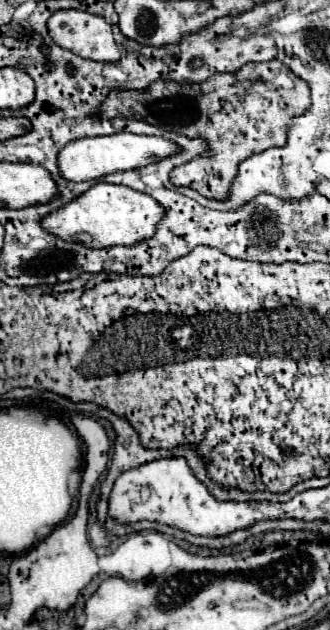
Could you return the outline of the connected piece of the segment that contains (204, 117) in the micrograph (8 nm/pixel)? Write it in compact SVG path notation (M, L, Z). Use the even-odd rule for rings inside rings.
M279 59L265 63L245 63L235 73L215 73L203 83L159 81L145 91L109 91L97 111L101 119L125 117L141 119L167 131L175 131L189 139L201 137L207 149L185 165L169 173L173 185L199 191L207 199L225 201L231 183L237 177L239 163L269 147L287 145L287 129L293 117L305 115L311 107L309 85L291 73Z

